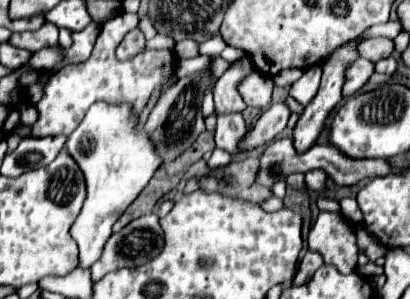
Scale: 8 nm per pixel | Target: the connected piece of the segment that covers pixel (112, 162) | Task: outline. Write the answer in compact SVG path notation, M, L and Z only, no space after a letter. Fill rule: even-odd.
M96 102L80 126L68 136L66 150L78 162L86 176L86 202L76 222L70 228L72 238L80 248L80 268L90 268L112 236L114 222L122 216L126 206L144 190L160 166L160 156L154 152L146 132L136 132L136 122L130 118L130 106L114 106Z

